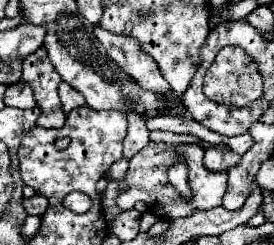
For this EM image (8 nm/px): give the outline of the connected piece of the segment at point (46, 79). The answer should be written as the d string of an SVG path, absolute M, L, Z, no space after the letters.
M38 49L36 53L32 53L22 61L22 75L16 83L34 85L36 107L42 111L36 125L48 129L60 128L60 125L64 125L67 115L62 111L58 99L60 75L52 69L52 63L48 61L44 49Z

